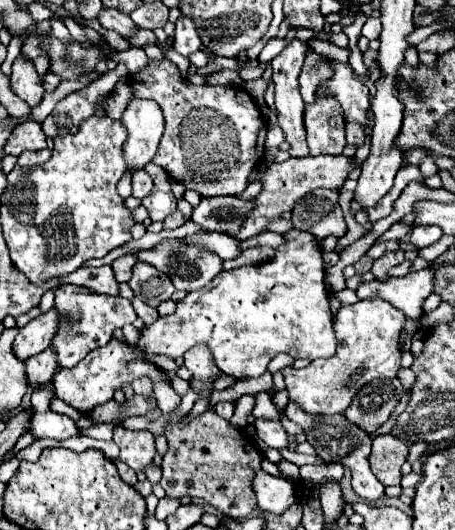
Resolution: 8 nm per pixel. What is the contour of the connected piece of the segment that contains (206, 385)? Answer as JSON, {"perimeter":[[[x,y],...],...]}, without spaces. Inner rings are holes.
{"perimeter":[[[195,347],[193,351],[185,353],[185,367],[191,373],[191,389],[195,393],[199,393],[199,399],[195,401],[193,409],[189,411],[187,419],[193,421],[195,417],[199,417],[201,413],[205,413],[209,409],[209,395],[213,389],[215,379],[221,375],[221,371],[217,371],[217,365],[213,363],[213,357],[209,355],[207,347]]]}

